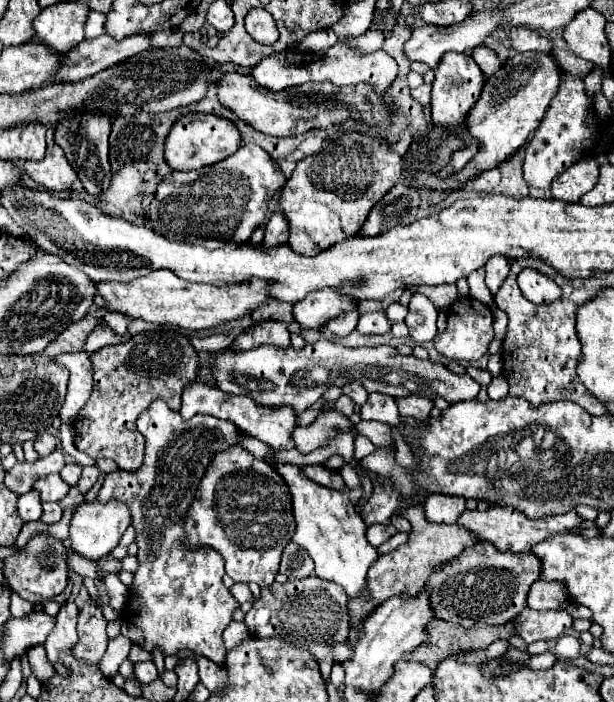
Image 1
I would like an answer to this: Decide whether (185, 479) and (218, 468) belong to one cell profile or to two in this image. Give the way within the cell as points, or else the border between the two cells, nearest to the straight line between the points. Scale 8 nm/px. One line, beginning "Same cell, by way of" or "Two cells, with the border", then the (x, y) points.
Two cells, with the border (189, 507), (193, 504), (198, 484), (204, 477), (204, 472), (206, 472), (206, 468), (210, 460), (213, 459), (214, 454), (235, 446)

